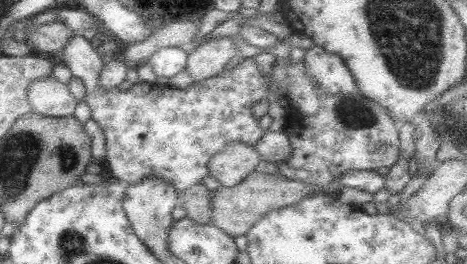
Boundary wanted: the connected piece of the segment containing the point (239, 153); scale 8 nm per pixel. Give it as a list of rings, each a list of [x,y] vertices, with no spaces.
[[[238,142],[226,144],[208,158],[209,184],[232,187],[240,183],[245,175],[254,171],[258,162],[259,155],[253,147]]]

